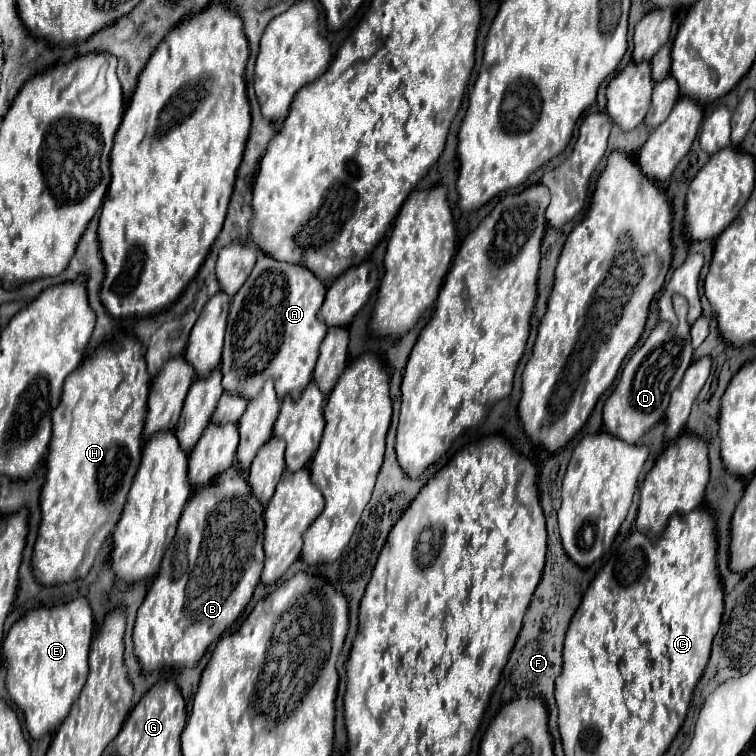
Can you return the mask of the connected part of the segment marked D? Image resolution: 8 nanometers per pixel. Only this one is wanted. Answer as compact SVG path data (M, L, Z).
M675 298L675 312L679 312L679 324L671 328L671 324L659 322L655 330L649 334L645 344L631 356L625 364L615 392L603 406L603 426L609 434L625 440L627 444L635 444L645 432L649 432L665 414L671 392L683 380L685 370L693 362L693 348L689 336L687 322L687 306L685 300Z

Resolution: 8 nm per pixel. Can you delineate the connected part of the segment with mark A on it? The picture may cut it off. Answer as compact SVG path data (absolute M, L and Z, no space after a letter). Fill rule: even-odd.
M269 254L259 256L249 280L231 302L221 360L223 388L251 400L265 380L273 378L279 398L287 394L301 396L311 380L319 346L327 332L327 326L317 316L325 292L327 286L305 266L277 262Z

